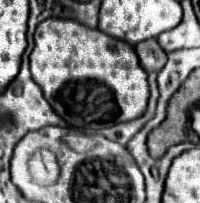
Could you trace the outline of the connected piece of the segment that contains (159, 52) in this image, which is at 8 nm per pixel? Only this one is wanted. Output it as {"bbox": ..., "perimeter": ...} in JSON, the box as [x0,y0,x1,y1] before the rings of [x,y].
{"bbox":[135,39,167,73],"perimeter":[[[149,39],[149,43],[139,43],[135,47],[137,55],[139,55],[139,61],[141,61],[141,67],[147,71],[147,73],[159,73],[165,63],[167,63],[167,55],[165,51],[161,49],[161,45],[157,43],[157,39]]]}

